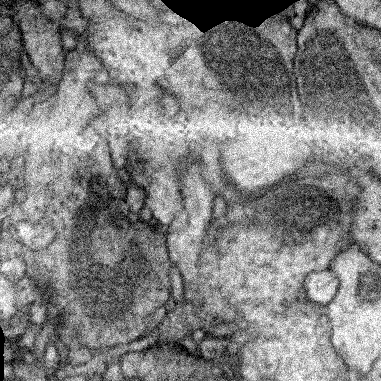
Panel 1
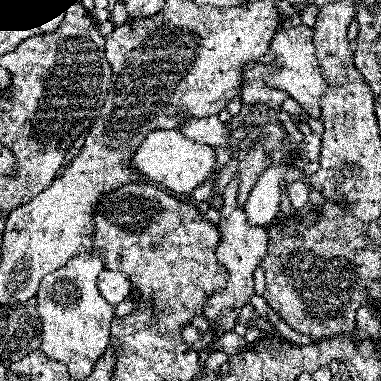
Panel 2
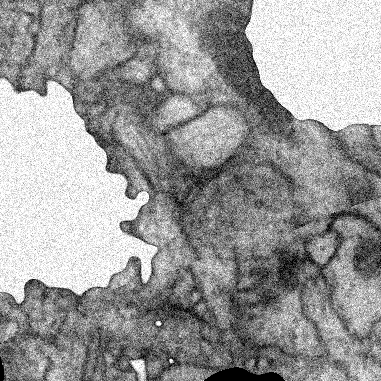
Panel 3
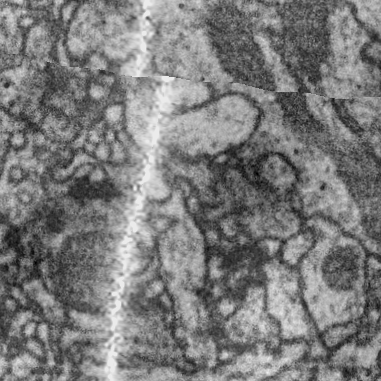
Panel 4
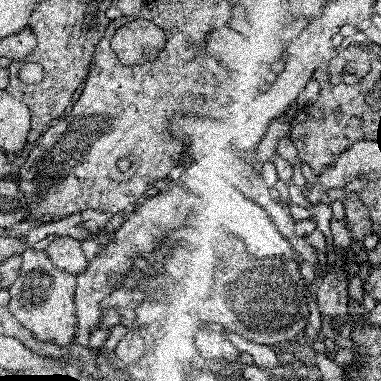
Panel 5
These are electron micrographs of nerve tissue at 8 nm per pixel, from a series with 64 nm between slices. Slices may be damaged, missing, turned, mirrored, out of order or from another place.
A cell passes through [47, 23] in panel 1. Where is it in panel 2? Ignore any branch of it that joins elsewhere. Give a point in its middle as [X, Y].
[320, 268]

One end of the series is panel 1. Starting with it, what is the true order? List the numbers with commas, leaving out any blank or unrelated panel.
1, 2, 3, 4, 5

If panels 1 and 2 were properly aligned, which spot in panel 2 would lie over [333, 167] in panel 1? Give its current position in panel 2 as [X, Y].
[99, 171]

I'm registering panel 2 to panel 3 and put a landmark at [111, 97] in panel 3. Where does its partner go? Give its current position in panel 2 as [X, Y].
[280, 118]

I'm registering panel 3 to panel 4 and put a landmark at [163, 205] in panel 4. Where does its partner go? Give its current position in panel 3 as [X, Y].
[157, 226]

